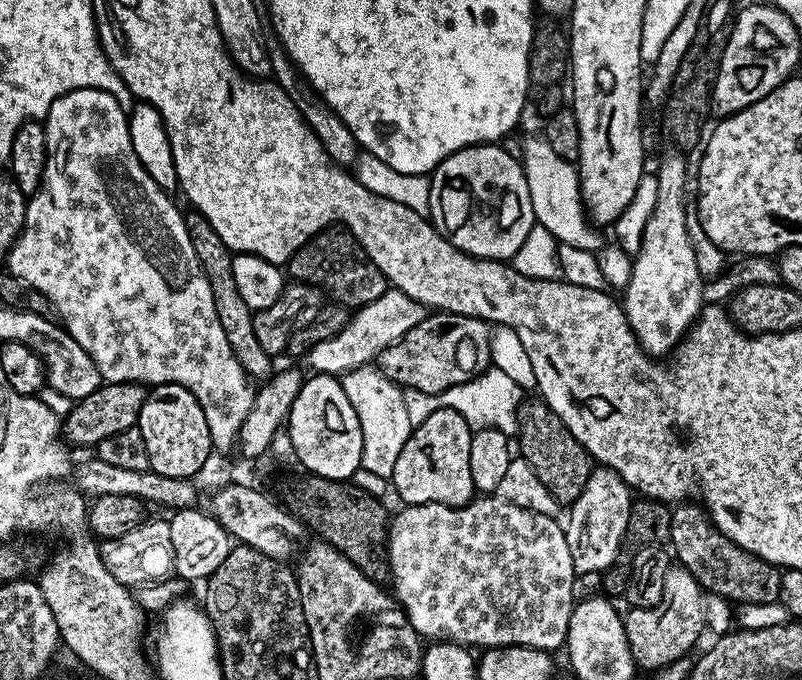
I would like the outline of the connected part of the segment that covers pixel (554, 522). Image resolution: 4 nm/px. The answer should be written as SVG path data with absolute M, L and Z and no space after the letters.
M484 494L479 498L473 498L460 508L451 508L445 504L409 504L401 509L397 516L395 513L391 517L388 525L390 588L396 601L408 615L408 623L414 626L414 630L419 632L421 637L447 638L461 646L477 644L477 649L480 650L513 646L553 650L552 648L560 648L565 643L574 601L578 596L575 592L578 573L574 570L574 561L570 559L570 546L566 546L564 524L557 517L547 517L546 514L540 514L534 509L523 509L522 506L512 505L508 501L501 500L496 494Z

